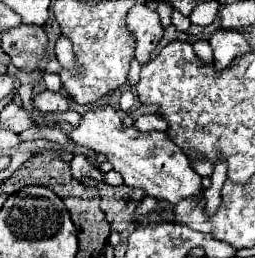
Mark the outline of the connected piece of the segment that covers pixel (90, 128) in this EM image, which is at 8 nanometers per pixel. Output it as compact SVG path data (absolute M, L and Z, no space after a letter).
M111 104L89 108L77 126L67 132L69 138L89 150L101 152L113 164L113 168L123 176L127 186L141 188L147 196L155 200L167 200L177 204L183 198L197 198L203 194L201 176L193 170L189 158L177 150L177 146L163 132L137 132L135 128L125 128L119 120L117 110Z

